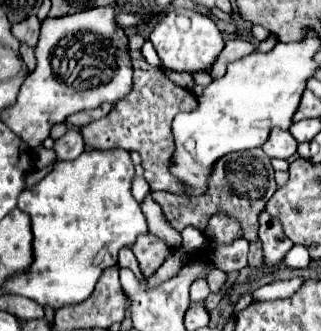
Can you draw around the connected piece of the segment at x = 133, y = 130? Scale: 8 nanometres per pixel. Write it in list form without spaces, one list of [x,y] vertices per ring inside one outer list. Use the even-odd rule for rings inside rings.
[[[139,34],[129,36],[129,52],[133,60],[133,90],[119,100],[113,110],[95,122],[89,122],[81,128],[81,134],[85,136],[85,144],[99,148],[99,150],[111,150],[111,148],[123,148],[123,150],[137,150],[143,158],[145,168],[145,180],[149,182],[151,190],[165,190],[171,194],[185,196],[181,192],[181,184],[173,180],[173,172],[169,172],[169,164],[173,164],[173,130],[171,122],[179,112],[191,112],[197,108],[197,98],[191,90],[185,90],[181,86],[175,86],[169,78],[161,74],[159,68],[147,64],[147,60],[141,54],[143,38]]]

